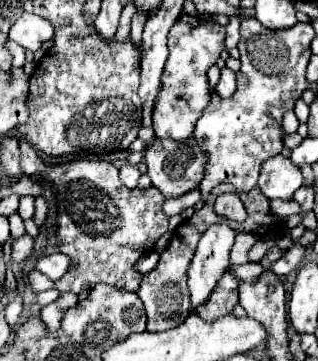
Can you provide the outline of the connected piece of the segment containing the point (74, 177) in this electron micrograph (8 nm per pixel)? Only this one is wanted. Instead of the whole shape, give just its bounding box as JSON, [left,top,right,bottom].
[20,141,168,293]

